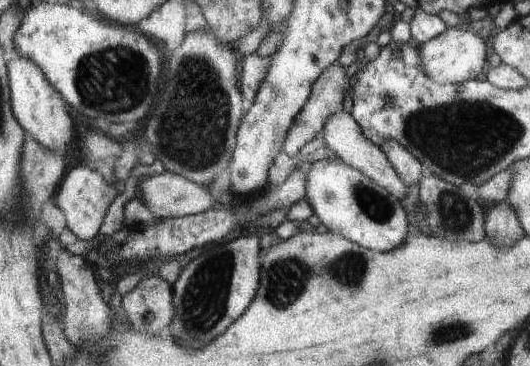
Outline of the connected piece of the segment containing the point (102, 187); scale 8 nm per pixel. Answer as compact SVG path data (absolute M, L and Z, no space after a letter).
M80 165L72 168L61 181L57 192L57 203L65 216L66 226L76 237L97 239L101 233L101 225L105 224L109 207L118 194L116 187L104 181L104 177L98 171Z

